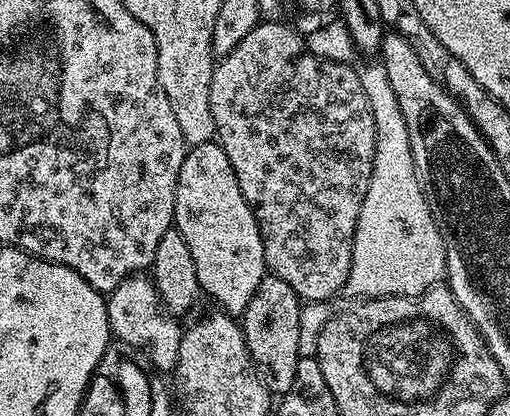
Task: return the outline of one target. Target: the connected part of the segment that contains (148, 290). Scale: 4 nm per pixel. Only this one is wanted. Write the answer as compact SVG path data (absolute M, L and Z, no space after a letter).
M133 275L117 285L106 297L108 310L108 322L112 335L123 342L131 342L135 348L153 348L153 358L151 360L153 368L159 372L174 371L177 367L179 344L183 333L182 327L179 328L178 322L171 314L167 313L161 304L161 297L158 296L156 285L150 277L146 275Z

